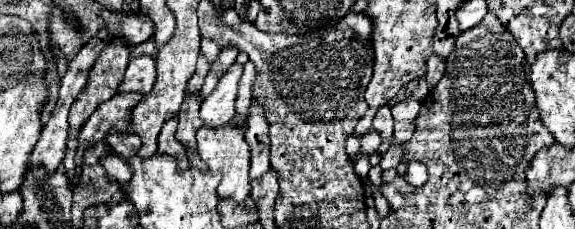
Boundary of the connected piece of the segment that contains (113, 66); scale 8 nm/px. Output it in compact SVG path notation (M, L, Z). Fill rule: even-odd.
M114 41L114 43L110 43L110 45L100 53L100 57L98 57L94 69L90 71L90 77L88 77L88 85L86 85L86 89L78 95L78 101L70 107L70 137L68 137L68 149L66 149L66 157L64 157L62 165L64 165L66 173L70 173L70 179L72 179L74 183L78 183L78 179L76 179L76 175L74 175L74 169L76 169L74 153L76 153L76 149L78 149L78 141L76 141L76 137L78 137L78 129L80 129L82 123L84 123L84 121L96 111L96 107L98 107L100 103L108 101L108 99L112 99L112 97L116 95L114 89L118 89L118 85L120 85L120 81L122 81L122 73L126 71L128 61L130 61L130 49L126 49L126 45L122 45L122 41Z

